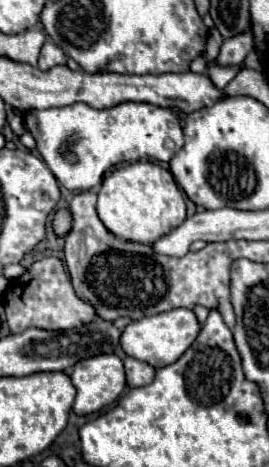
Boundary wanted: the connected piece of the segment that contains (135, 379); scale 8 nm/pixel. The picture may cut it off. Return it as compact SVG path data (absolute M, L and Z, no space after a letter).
M125 357L123 365L125 365L125 377L127 377L129 387L143 387L143 385L151 383L151 379L155 377L155 369L139 359Z

